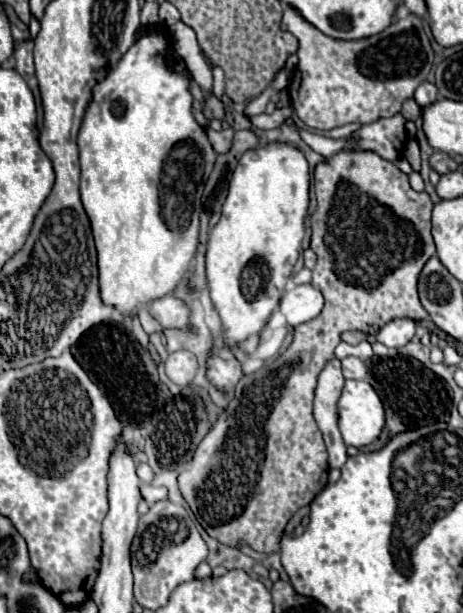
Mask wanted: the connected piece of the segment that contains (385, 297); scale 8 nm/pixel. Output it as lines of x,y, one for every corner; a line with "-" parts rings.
343,149
321,161
313,177
317,209
311,215
311,249
317,255
317,263
311,285
323,293
325,307
319,317
295,327
295,339
283,355
239,381
227,409
199,443
191,471
179,475
181,495
209,537
231,547
245,541
259,553
277,553
285,525
293,513
309,505
327,485
327,449
311,409
319,369
333,357
333,349
341,341
339,335
343,331
375,335
385,323
397,317
409,317
413,321
427,319
427,311
417,297
417,277
423,261
435,255
435,243
431,241
433,201
429,195
413,191
407,175
391,161
361,149

